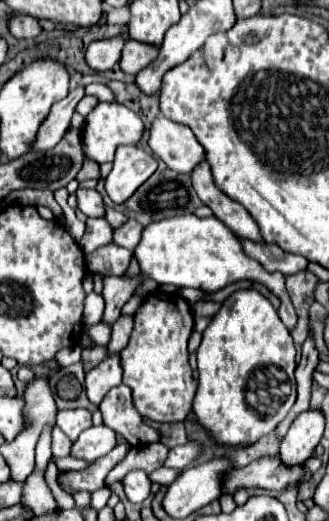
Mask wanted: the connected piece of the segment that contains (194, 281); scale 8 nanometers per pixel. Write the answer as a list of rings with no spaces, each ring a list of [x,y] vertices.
[[[181,215],[163,221],[155,221],[143,231],[143,239],[135,249],[141,271],[155,279],[159,285],[175,285],[179,289],[191,287],[203,293],[215,293],[235,281],[253,281],[265,285],[273,295],[281,299],[278,315],[287,329],[295,327],[297,315],[285,289],[285,277],[281,273],[267,273],[259,261],[245,255],[241,241],[235,233],[217,217]]]

